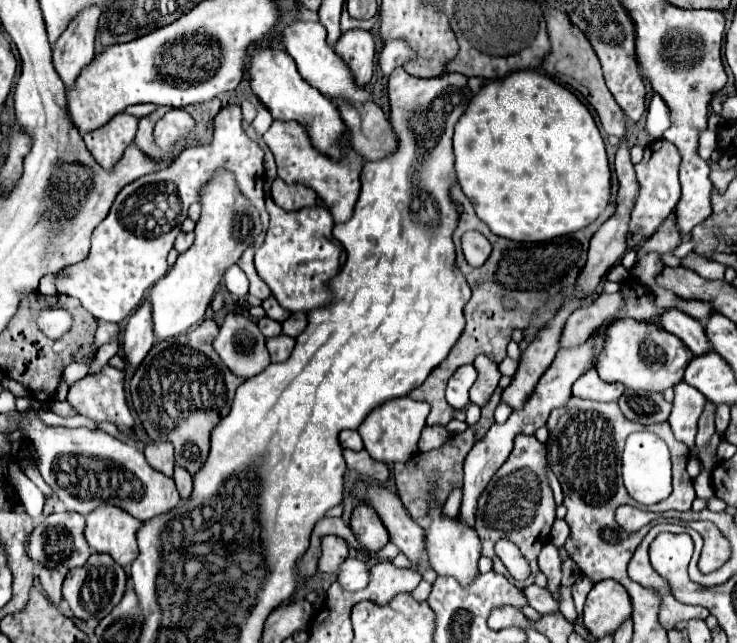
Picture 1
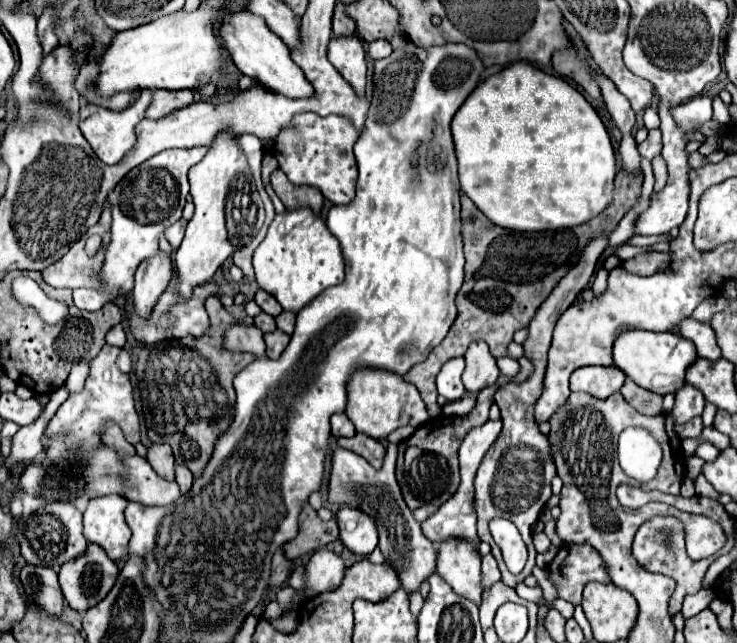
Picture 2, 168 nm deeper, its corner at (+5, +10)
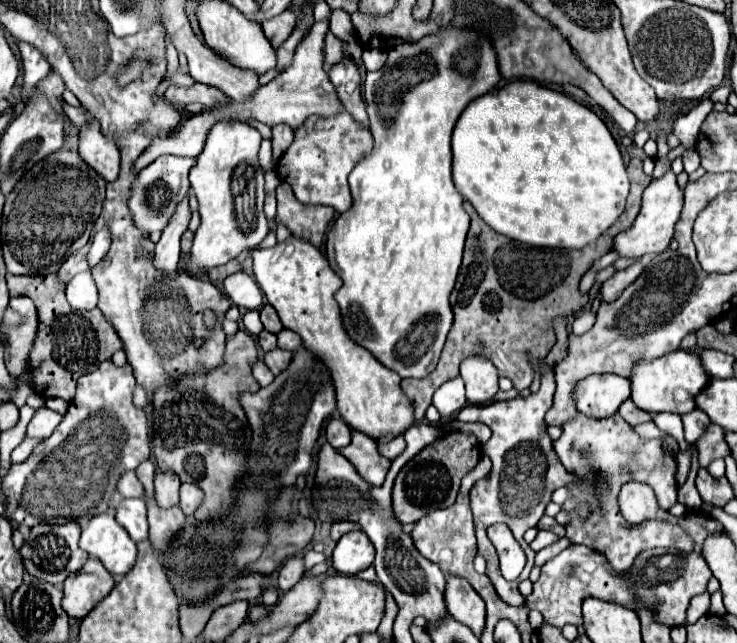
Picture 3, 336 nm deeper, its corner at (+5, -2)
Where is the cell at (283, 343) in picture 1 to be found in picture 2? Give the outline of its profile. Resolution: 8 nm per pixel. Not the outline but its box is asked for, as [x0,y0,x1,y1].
[265,330,289,358]

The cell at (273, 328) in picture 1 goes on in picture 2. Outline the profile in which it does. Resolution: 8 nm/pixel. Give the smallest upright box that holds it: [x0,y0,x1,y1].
[253,312,277,332]

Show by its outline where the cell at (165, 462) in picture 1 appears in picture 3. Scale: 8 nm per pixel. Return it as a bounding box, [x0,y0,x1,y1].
[155,472,179,508]

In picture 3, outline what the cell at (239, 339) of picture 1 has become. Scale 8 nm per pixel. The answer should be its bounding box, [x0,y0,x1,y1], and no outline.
[253,360,273,386]

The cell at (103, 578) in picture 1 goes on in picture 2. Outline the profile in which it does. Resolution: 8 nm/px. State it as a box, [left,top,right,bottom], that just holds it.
[59,544,119,614]

